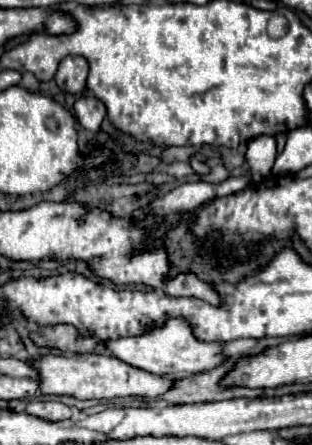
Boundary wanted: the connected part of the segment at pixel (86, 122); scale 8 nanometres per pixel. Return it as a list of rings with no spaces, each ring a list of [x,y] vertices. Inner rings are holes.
[[[79,97],[75,101],[75,107],[73,107],[75,115],[77,115],[77,121],[81,127],[89,129],[89,131],[97,131],[103,117],[105,117],[105,105],[97,99],[97,97]]]

